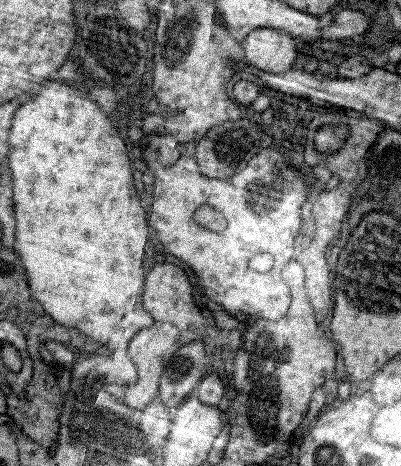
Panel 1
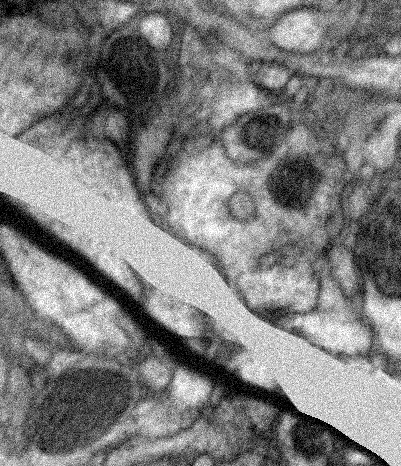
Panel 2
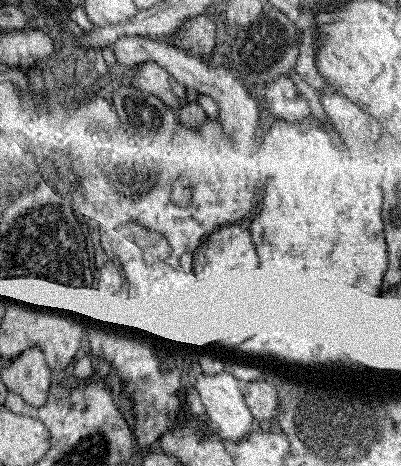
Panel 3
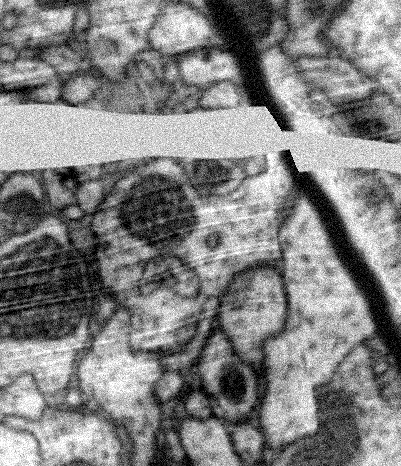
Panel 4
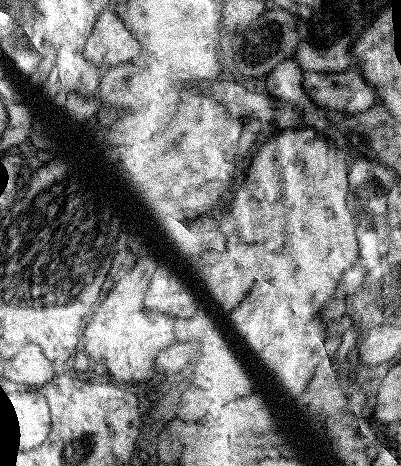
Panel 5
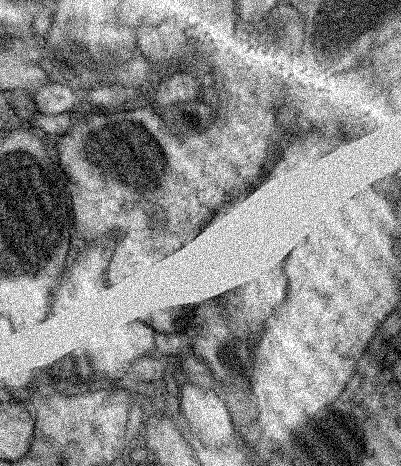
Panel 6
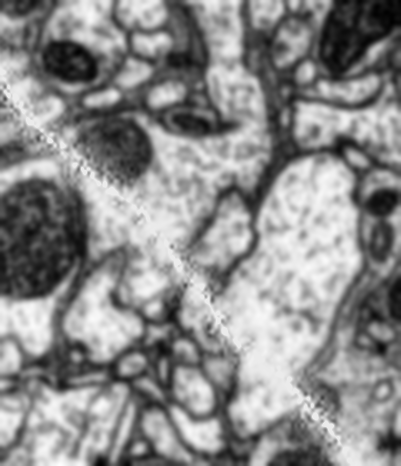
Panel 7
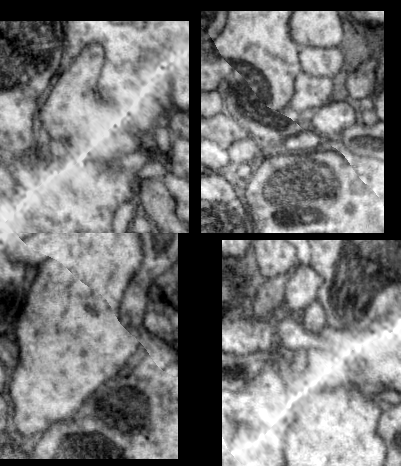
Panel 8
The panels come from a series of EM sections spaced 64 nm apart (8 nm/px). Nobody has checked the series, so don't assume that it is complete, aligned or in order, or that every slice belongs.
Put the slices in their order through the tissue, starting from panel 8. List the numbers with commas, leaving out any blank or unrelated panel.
8, 7, 6, 5, 4, 3, 2, 1

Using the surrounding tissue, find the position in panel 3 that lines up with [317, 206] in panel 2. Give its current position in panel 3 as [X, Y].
[106, 192]

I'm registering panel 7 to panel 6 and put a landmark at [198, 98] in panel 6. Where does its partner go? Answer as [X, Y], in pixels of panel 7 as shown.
[190, 102]

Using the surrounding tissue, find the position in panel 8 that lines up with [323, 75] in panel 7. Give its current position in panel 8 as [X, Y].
[331, 324]

